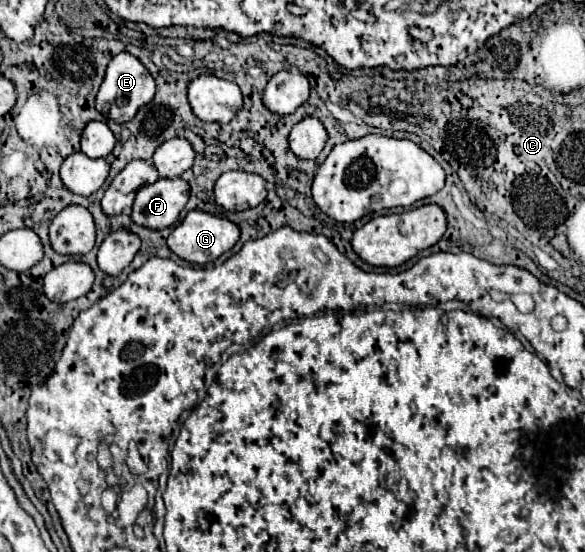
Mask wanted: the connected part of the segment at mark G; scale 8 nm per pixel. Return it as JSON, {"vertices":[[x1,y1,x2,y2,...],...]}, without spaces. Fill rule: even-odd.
{"vertices":[[191,210,185,216,183,224,175,226,173,232,169,234,167,246,181,260,187,260,191,264,209,264,209,262,217,260,221,254,225,254,227,250,231,250,237,240,239,240,239,228,233,222,229,222,227,218,219,218,215,214,207,214,207,212,199,212,199,210]]}

